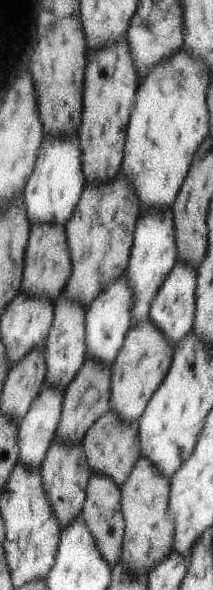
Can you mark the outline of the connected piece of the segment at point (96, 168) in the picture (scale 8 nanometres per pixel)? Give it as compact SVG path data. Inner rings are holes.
M126 37L116 44L92 50L92 62L88 62L84 89L84 122L77 131L83 150L86 183L111 181L121 172L126 152L127 126L134 112L140 84L141 76Z

